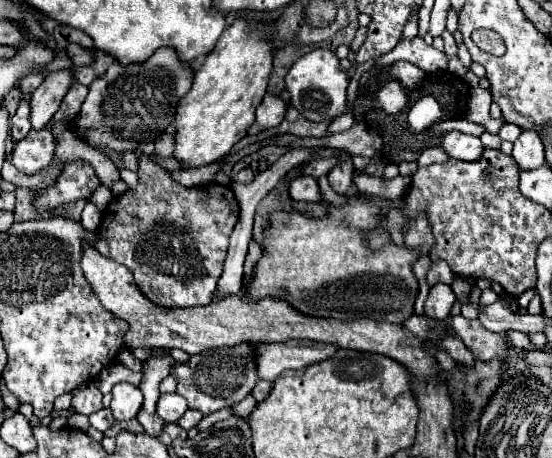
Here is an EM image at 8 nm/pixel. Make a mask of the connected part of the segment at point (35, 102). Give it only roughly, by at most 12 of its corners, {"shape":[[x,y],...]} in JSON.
{"shape":[[55,71],[31,95],[31,127],[43,129],[71,87],[71,71]]}

